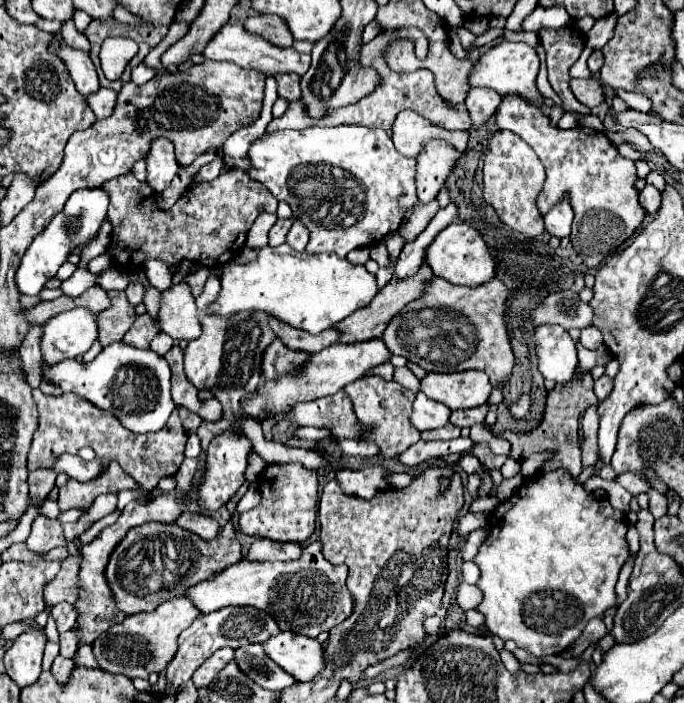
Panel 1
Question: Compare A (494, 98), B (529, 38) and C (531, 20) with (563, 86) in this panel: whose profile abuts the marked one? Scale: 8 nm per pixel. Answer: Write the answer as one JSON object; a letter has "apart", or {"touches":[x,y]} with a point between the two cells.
{"A":"apart","B":{"touches":[539,39]},"C":{"touches":[555,28]}}

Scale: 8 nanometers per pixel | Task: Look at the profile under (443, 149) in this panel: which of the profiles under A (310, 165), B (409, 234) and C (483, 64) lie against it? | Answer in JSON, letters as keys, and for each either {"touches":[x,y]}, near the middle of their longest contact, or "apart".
{"A":{"touches":[415,181]},"B":{"touches":[426,202]},"C":"apart"}

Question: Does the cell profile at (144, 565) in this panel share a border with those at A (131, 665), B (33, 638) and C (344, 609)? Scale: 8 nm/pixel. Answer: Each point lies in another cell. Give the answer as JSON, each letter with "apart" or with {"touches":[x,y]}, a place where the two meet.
{"A":{"touches":[157,606]},"B":"apart","C":{"touches":[213,576]}}

